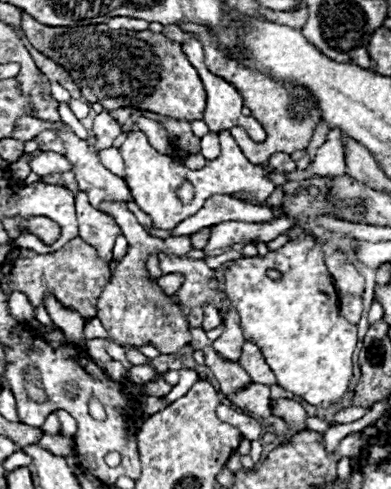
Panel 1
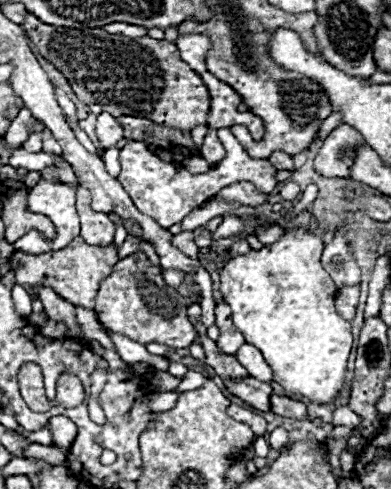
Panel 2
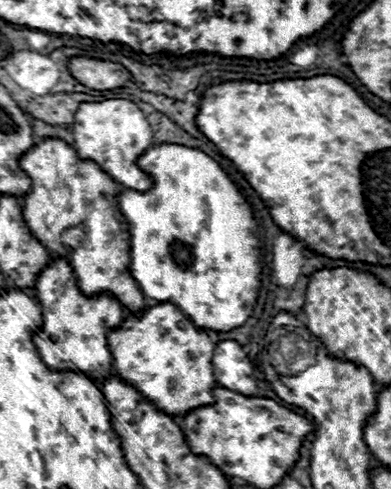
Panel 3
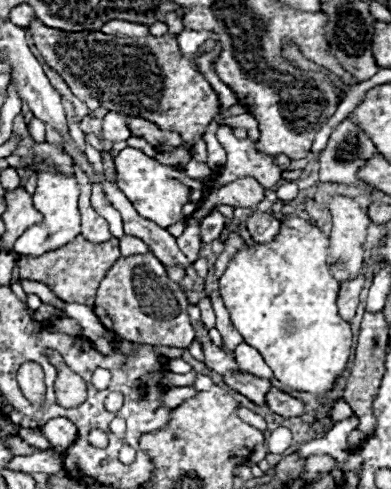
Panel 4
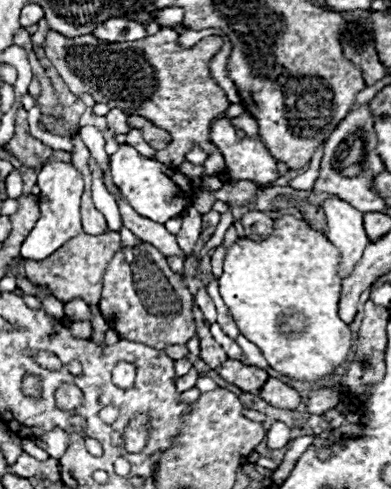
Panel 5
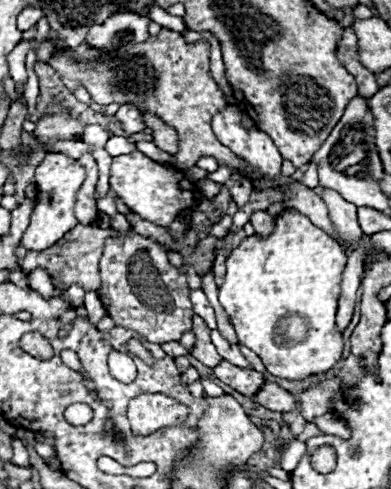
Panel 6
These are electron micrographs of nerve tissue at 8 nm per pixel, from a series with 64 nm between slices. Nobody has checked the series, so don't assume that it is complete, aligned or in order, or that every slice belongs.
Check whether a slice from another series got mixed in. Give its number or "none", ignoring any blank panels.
3

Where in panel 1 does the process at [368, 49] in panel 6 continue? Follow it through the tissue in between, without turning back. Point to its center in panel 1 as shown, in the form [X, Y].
[388, 51]

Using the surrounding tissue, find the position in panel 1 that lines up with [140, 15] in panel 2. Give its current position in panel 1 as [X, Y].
[140, 7]

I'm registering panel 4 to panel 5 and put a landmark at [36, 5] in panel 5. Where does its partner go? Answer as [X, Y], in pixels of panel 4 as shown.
[31, 5]

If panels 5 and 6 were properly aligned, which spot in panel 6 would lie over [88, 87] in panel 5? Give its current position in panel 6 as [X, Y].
[89, 88]

